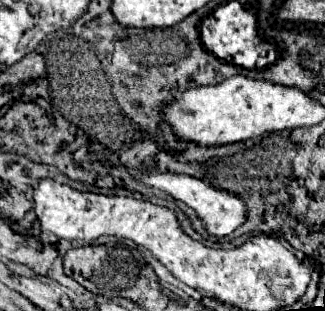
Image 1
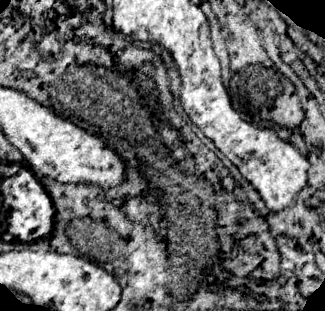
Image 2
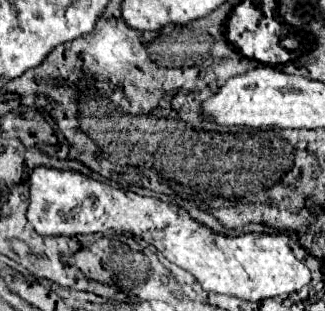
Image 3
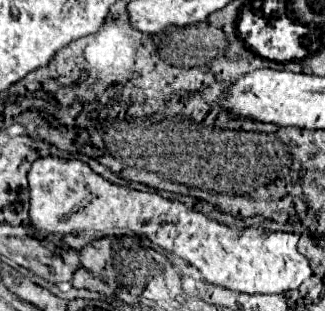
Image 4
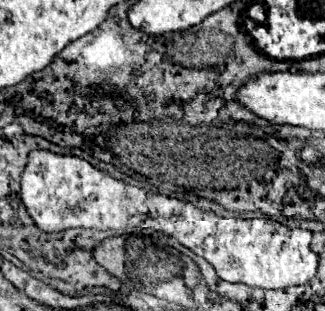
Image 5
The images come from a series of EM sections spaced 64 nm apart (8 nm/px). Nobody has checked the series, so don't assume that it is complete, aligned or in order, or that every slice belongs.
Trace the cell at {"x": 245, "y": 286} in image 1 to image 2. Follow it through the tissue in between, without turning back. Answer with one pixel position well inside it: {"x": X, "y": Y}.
{"x": 148, "y": 6}

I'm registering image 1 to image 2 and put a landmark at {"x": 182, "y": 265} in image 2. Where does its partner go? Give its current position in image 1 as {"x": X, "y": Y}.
{"x": 84, "y": 77}

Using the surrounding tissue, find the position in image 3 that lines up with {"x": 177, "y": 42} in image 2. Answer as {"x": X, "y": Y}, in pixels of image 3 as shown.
{"x": 215, "y": 257}

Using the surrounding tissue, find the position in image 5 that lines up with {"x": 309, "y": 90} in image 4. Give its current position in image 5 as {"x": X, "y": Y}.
{"x": 303, "y": 91}

